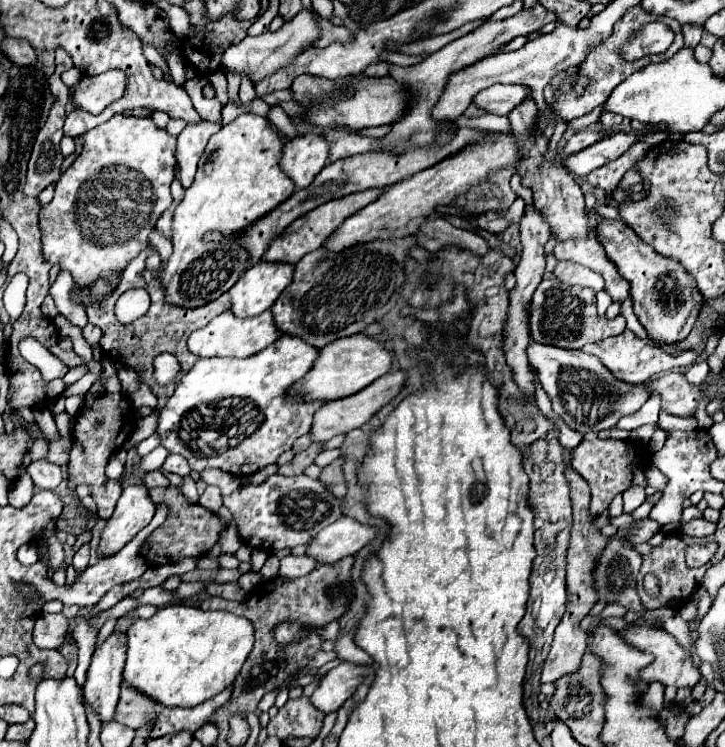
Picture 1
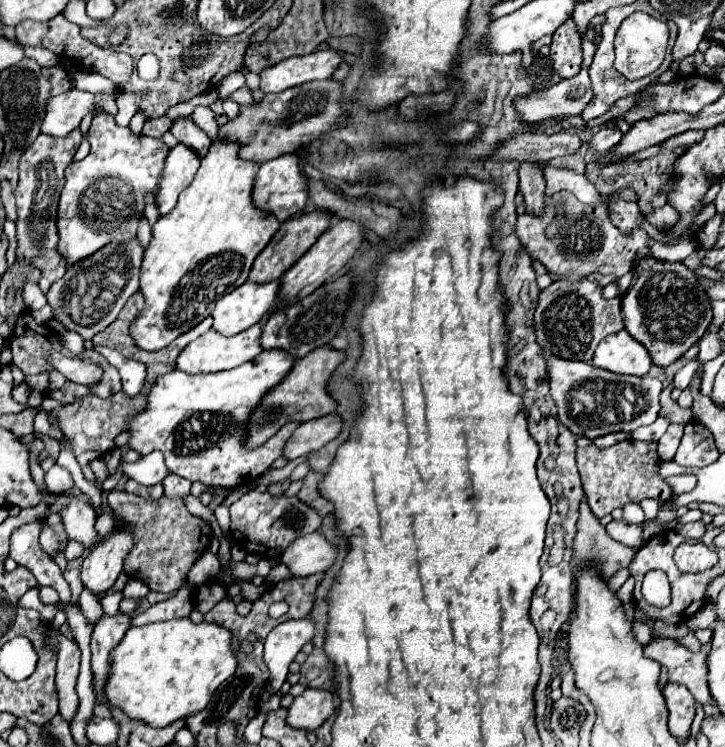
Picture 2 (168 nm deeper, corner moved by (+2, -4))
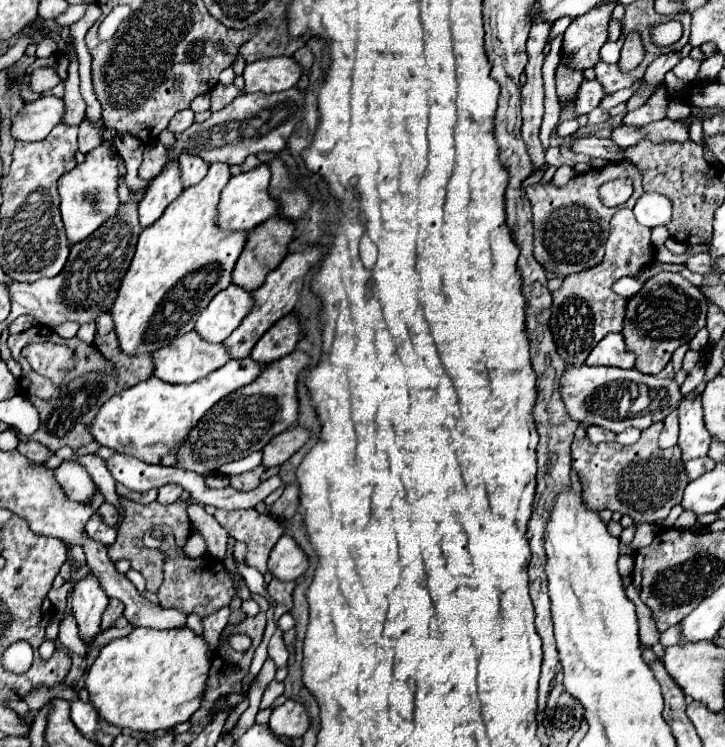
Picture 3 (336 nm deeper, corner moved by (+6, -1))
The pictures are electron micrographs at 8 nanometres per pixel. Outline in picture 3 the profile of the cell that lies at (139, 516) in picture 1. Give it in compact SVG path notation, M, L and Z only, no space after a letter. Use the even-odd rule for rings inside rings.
M88 572L82 580L76 582L72 590L72 610L80 628L80 638L90 640L100 632L100 618L108 606L108 596L98 582L98 578Z

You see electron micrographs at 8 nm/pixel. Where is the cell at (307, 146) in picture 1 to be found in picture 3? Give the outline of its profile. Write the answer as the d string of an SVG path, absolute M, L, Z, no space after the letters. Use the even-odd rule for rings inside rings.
M260 164L260 168L254 168L252 172L242 172L234 176L228 182L228 186L222 190L220 208L218 208L220 226L226 230L252 230L264 220L276 216L276 212L280 212L280 204L276 204L276 200L268 196L268 180L270 180L270 172L268 168L264 168L264 164Z

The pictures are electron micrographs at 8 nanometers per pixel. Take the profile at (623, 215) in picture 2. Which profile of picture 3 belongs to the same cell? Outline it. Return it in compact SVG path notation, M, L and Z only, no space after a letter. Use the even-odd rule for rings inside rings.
M618 210L610 220L610 236L606 242L604 260L596 268L566 276L562 286L552 292L552 316L548 326L558 354L568 366L582 366L600 338L622 330L626 300L614 294L610 286L622 276L634 276L640 268L652 262L652 256L654 248L650 242L650 228L640 226L632 210Z

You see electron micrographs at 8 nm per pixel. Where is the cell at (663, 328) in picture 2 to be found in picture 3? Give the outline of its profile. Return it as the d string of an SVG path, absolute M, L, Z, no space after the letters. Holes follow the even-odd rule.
M658 272L646 280L638 294L628 298L622 336L630 352L636 354L636 368L642 374L658 374L672 358L674 350L688 344L698 330L706 326L708 298L690 284L680 272Z

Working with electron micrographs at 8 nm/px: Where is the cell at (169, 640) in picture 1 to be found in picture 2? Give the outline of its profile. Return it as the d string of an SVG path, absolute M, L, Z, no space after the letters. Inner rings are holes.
M190 619L156 621L144 627L132 627L124 639L116 645L110 657L110 675L104 687L104 697L112 707L118 707L130 719L144 721L150 727L166 727L178 719L202 711L214 691L236 671L236 657L230 647L232 635L220 625L212 623L192 623Z

